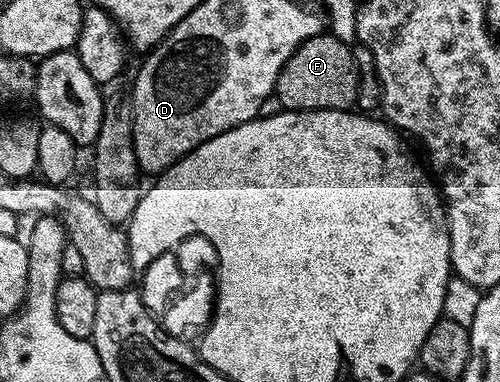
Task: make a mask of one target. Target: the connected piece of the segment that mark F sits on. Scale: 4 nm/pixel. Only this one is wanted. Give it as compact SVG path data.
M321 34L302 42L294 54L282 66L278 74L274 95L280 99L282 106L289 112L309 112L310 110L348 110L356 104L360 89L360 71L356 68L356 59L349 45L342 43L337 36Z

